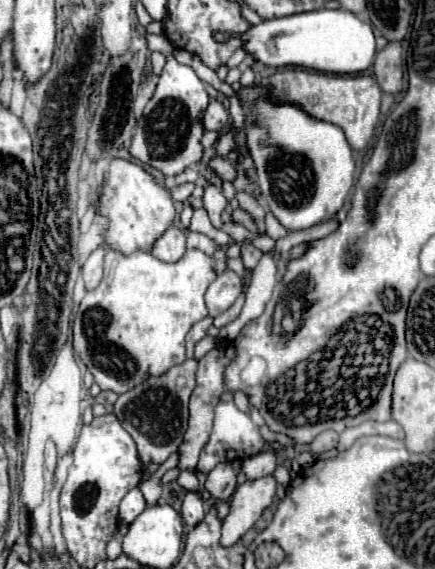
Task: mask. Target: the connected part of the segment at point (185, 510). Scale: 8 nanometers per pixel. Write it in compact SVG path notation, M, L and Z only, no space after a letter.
M186 493L180 515L182 515L184 523L188 523L190 527L198 525L198 523L204 519L204 505L202 505L202 499L200 499L196 493Z

